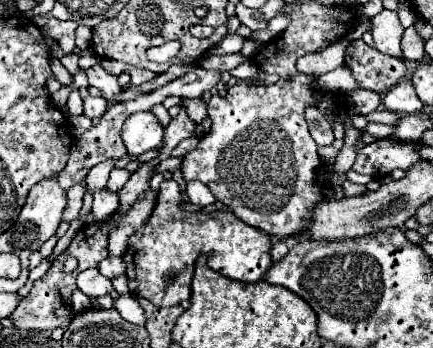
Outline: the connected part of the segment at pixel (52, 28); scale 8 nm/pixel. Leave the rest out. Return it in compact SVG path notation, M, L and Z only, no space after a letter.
M49 18L47 24L41 28L41 32L51 36L61 46L61 50L68 55L75 52L75 28L77 28L77 22L73 20L63 22L57 18Z

